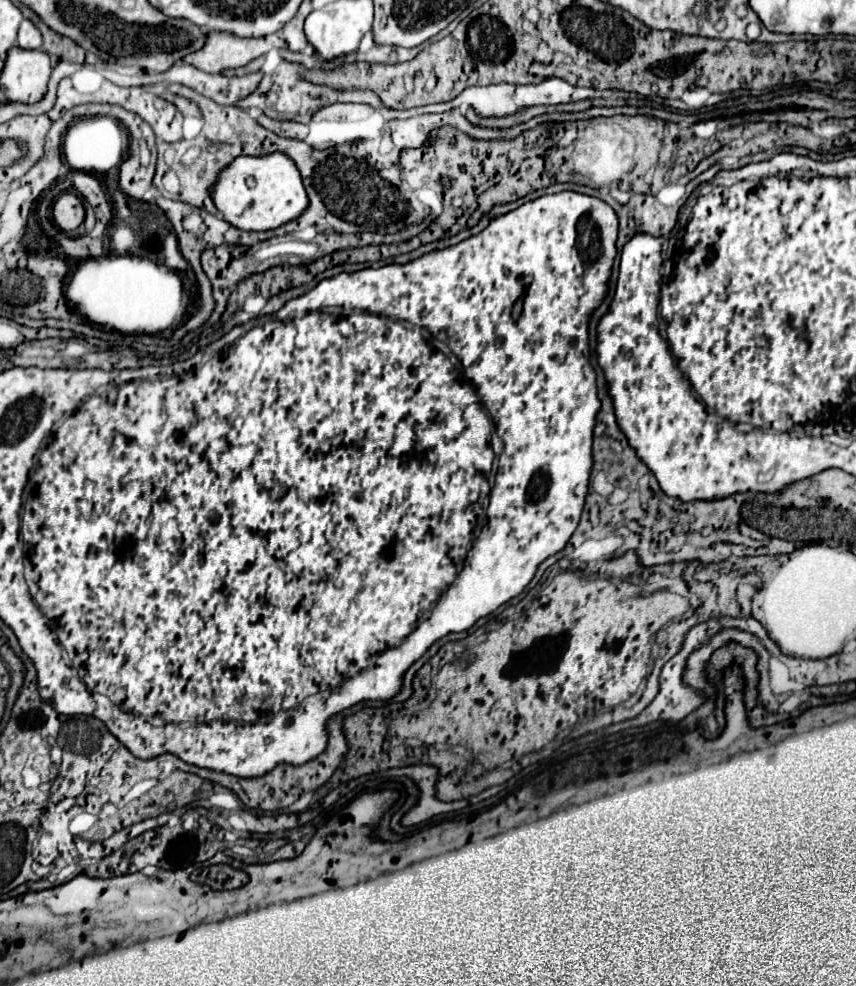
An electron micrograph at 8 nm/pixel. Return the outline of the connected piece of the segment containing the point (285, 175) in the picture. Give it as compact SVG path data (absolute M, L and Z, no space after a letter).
M273 152L261 158L235 158L233 164L229 164L215 182L213 202L229 224L249 232L279 228L291 220L297 220L301 212L309 206L309 198L297 166L281 152Z

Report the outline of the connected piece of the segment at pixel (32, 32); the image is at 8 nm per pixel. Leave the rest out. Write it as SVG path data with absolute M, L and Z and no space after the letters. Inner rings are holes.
M23 20L21 28L19 28L19 38L17 38L17 46L23 50L37 50L41 48L41 32L35 28L33 22Z

